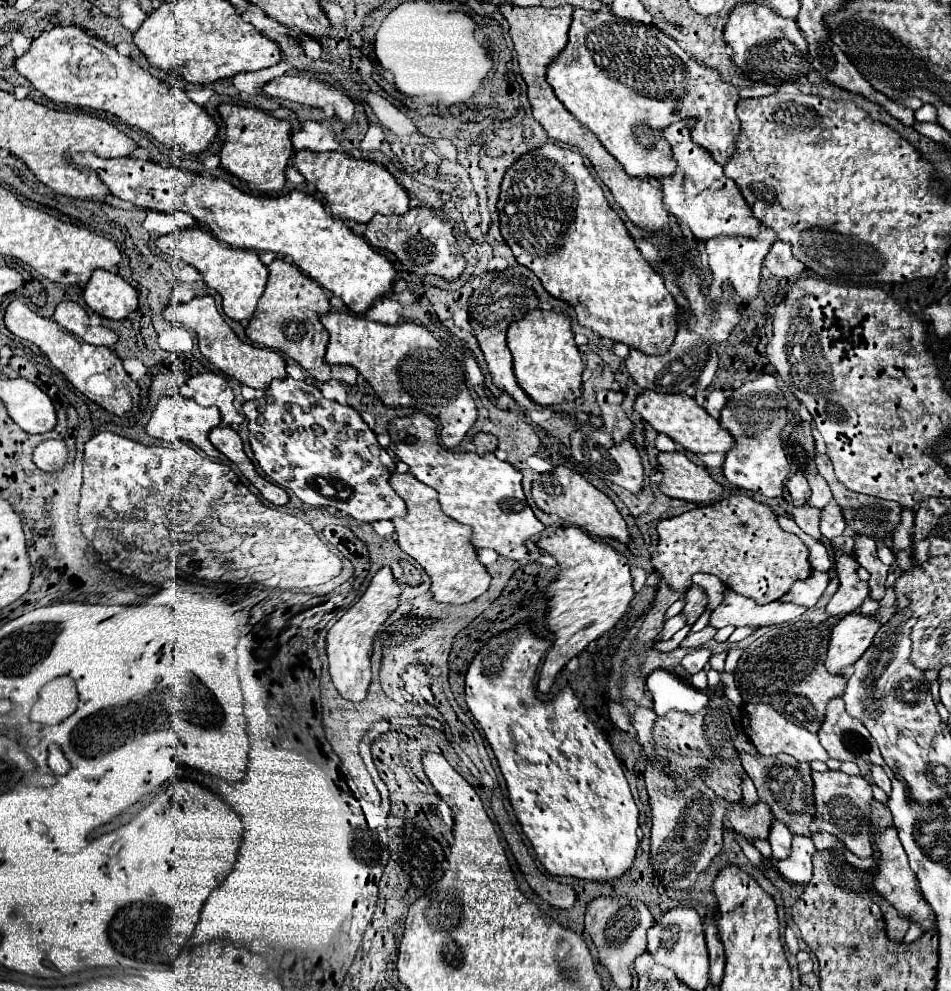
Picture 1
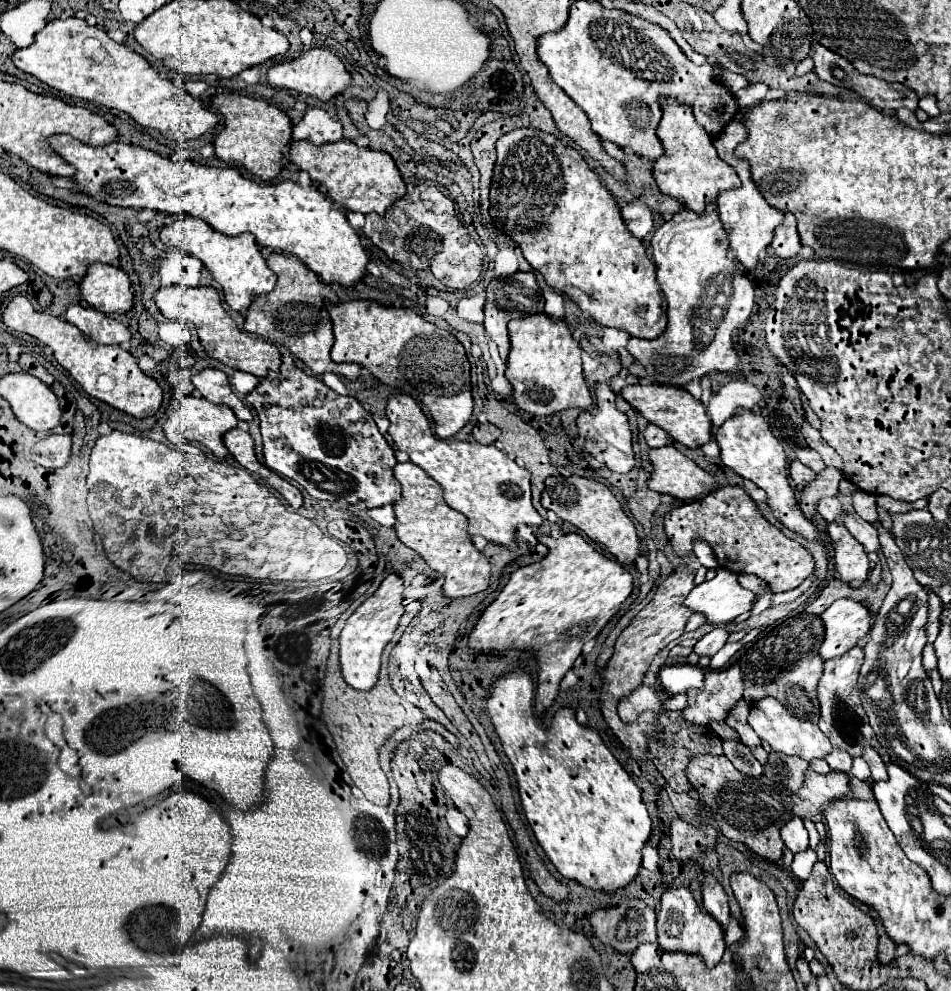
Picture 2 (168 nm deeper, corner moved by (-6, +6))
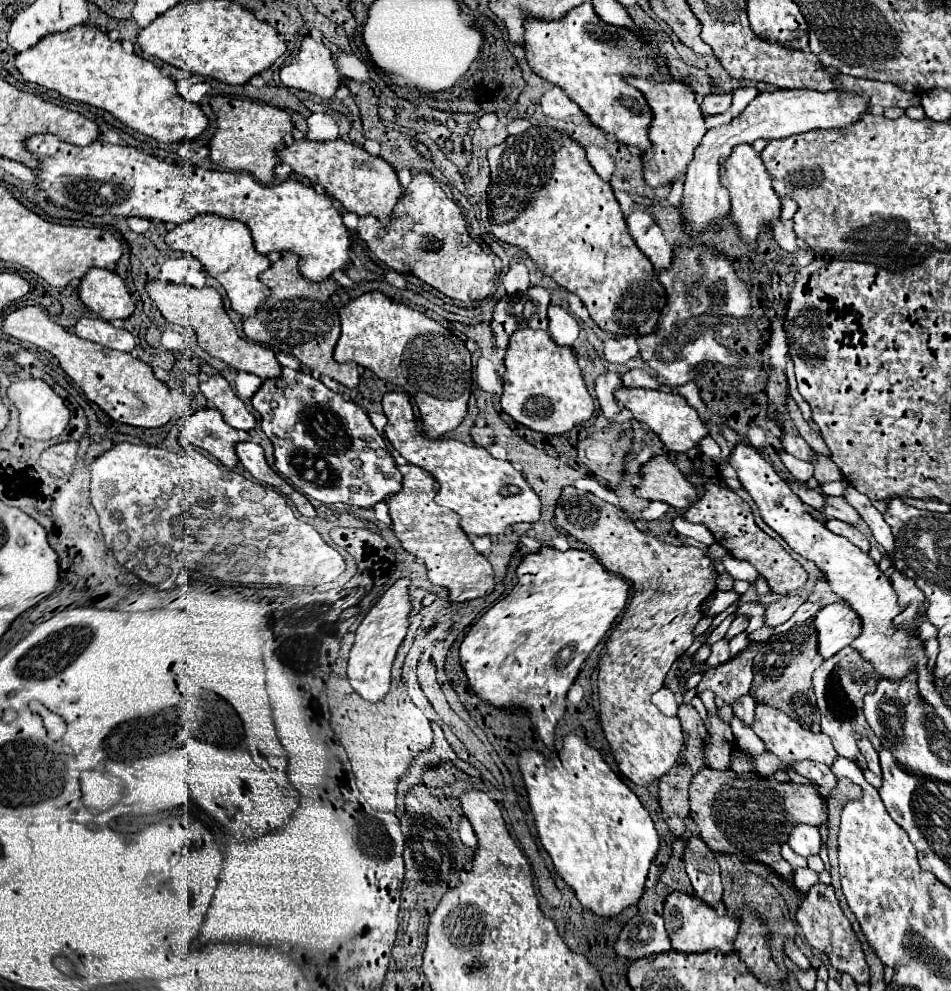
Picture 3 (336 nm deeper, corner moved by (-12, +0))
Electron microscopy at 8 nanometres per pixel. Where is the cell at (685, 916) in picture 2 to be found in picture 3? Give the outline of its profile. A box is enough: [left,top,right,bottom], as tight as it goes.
[664,893,738,955]

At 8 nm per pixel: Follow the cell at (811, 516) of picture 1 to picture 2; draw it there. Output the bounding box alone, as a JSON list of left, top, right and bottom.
[800,467,842,519]

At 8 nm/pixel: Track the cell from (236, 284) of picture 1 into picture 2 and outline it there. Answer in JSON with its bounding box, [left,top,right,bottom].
[160,217,276,313]

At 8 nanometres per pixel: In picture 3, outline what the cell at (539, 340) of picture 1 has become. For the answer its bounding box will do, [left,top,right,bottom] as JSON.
[500,331,594,435]

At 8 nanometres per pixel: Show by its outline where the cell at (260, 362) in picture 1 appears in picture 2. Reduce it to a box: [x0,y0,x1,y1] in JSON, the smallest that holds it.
[154,285,282,379]

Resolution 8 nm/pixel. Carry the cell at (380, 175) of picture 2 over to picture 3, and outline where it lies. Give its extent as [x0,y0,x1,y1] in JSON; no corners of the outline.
[278,139,402,223]

